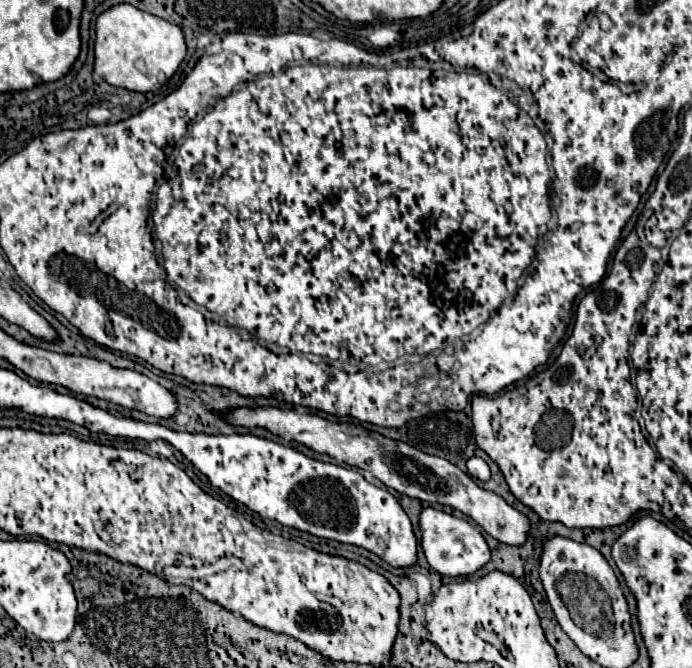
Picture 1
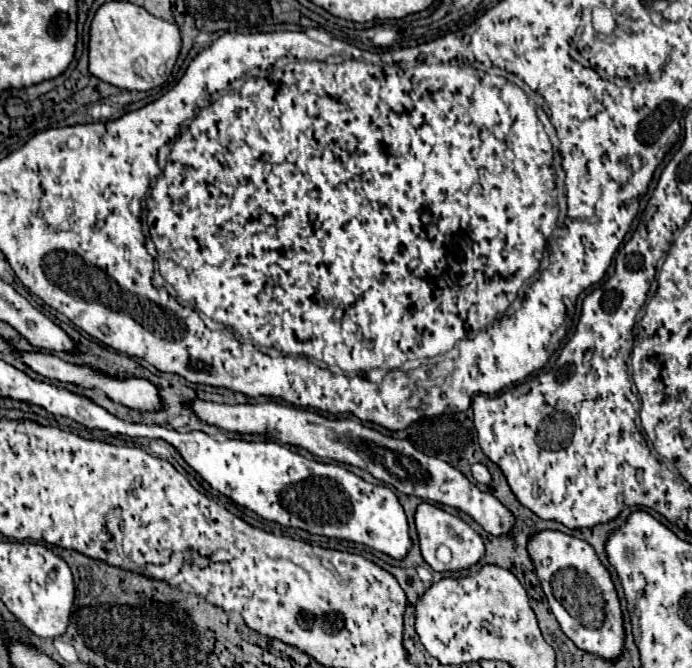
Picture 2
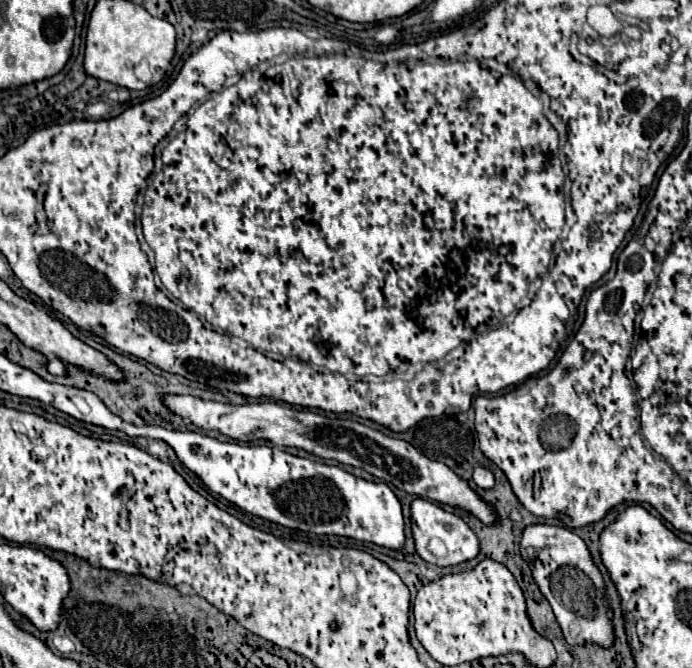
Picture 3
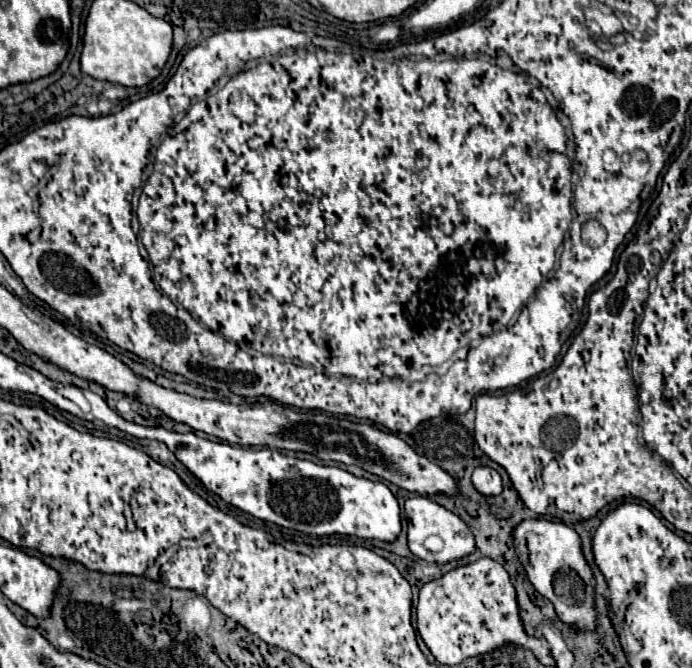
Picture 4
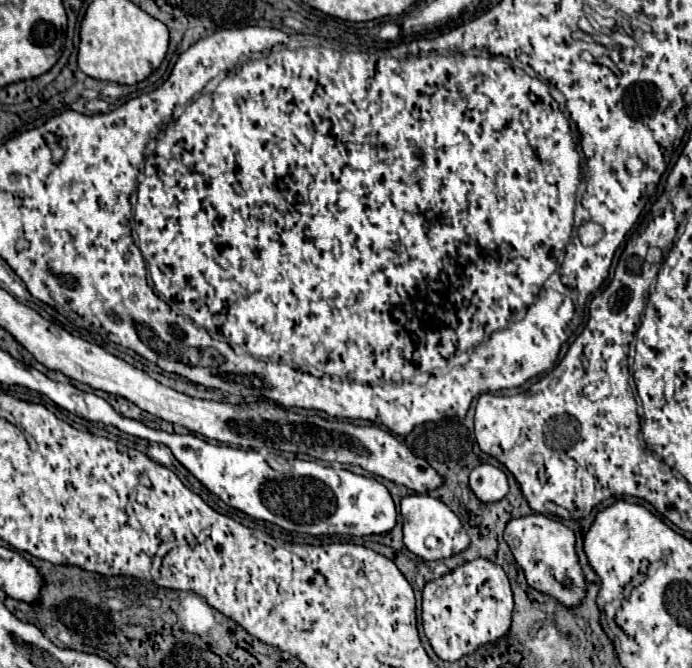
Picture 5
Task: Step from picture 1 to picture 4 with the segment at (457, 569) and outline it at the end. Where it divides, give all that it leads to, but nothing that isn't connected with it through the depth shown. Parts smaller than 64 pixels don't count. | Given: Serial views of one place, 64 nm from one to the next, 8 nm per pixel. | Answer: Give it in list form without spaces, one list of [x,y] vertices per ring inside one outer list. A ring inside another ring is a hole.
[[[414,496],[414,498],[408,498],[404,502],[404,514],[408,518],[408,548],[414,556],[426,560],[426,562],[434,562],[434,564],[446,564],[446,562],[452,562],[452,560],[458,560],[470,552],[474,552],[474,536],[472,532],[468,530],[468,526],[456,516],[452,514],[450,510],[446,510],[444,506],[440,506],[438,502],[434,502],[432,498],[428,496]],[[428,536],[440,536],[442,542],[444,542],[444,548],[440,552],[430,552],[424,548],[424,540]]]

